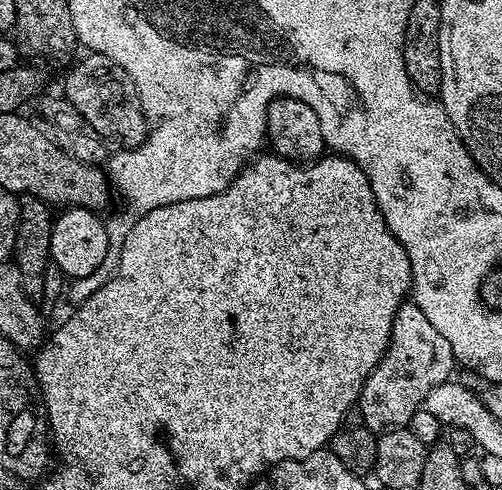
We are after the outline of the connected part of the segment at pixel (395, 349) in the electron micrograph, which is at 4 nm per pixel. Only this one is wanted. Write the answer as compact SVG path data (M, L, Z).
M415 301L401 303L392 322L384 357L360 391L358 411L360 407L363 426L369 427L373 433L407 428L416 410L419 412L423 408L430 389L449 382L456 366L450 341L430 325L426 313L422 313Z

